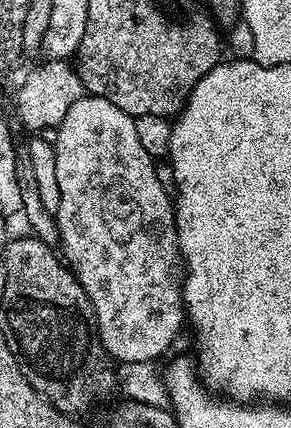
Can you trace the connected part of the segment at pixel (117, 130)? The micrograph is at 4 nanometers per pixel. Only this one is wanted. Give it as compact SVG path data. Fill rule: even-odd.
M86 94L72 108L68 108L68 116L56 128L58 135L54 141L56 158L56 180L60 187L60 204L56 211L59 226L59 243L65 261L73 270L78 283L84 288L88 300L94 309L94 320L98 324L98 335L115 363L120 362L154 362L178 338L184 326L184 307L182 304L182 284L180 281L180 255L178 252L178 226L174 222L174 202L172 194L166 191L158 170L154 167L155 159L140 144L136 124L129 114L120 112L116 104L98 98L94 94Z

